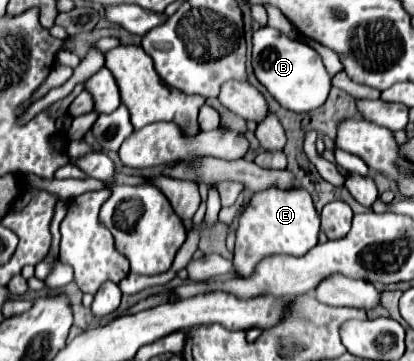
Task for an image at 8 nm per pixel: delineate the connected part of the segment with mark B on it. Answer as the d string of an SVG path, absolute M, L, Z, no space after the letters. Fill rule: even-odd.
M263 26L253 34L253 70L257 80L273 94L273 98L291 112L317 110L325 104L331 90L333 76L325 70L319 52L271 26Z

